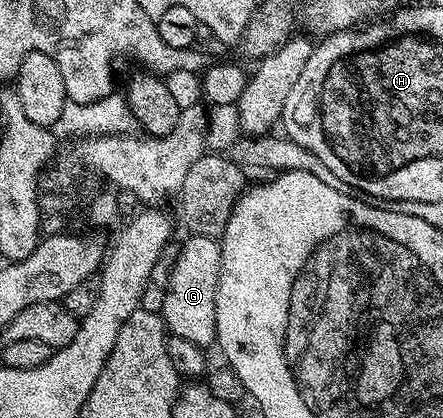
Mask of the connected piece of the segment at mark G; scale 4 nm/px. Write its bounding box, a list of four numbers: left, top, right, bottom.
[160,234,222,346]

